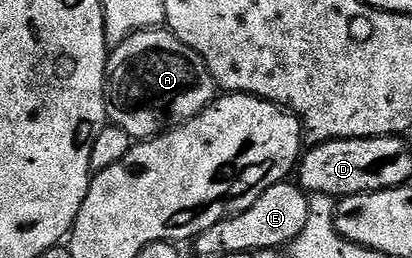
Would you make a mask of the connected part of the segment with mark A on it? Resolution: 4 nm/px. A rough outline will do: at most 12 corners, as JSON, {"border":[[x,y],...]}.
{"border":[[166,28],[107,59],[107,115],[159,137],[217,96],[205,59]]}

